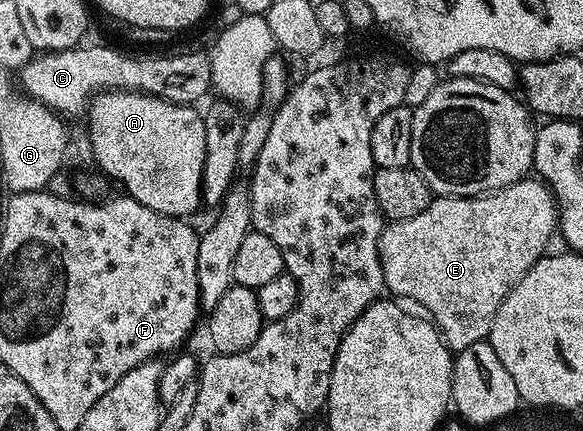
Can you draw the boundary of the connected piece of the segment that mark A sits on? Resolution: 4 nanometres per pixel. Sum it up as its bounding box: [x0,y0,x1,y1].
[86,89,206,217]

